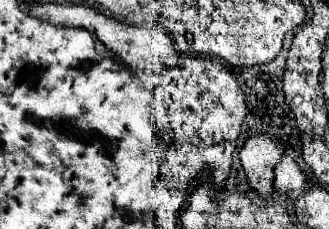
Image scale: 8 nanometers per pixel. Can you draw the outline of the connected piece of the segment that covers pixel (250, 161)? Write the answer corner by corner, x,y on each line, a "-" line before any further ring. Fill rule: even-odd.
267,135
253,137
247,143
239,153
241,167
245,169
251,189
261,197
269,197
273,193
273,169
281,161
283,143

